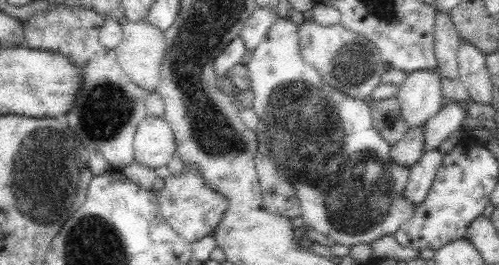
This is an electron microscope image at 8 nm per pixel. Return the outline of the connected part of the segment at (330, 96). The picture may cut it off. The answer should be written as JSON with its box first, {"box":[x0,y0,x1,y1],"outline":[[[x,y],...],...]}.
{"box":[246,16,415,247],"outline":[[[288,16],[279,17],[268,29],[267,36],[253,50],[253,56],[246,66],[252,81],[250,89],[254,93],[252,110],[255,110],[260,121],[255,128],[259,144],[258,152],[272,159],[280,176],[283,176],[297,190],[304,225],[332,238],[336,244],[345,247],[354,246],[354,244],[370,244],[373,240],[385,237],[388,233],[395,233],[398,227],[413,215],[415,209],[415,205],[404,198],[402,193],[408,182],[409,167],[400,166],[391,160],[391,144],[386,142],[374,128],[369,105],[364,103],[363,99],[352,98],[330,86],[322,80],[320,73],[312,65],[303,61],[299,45],[299,26]]]}

